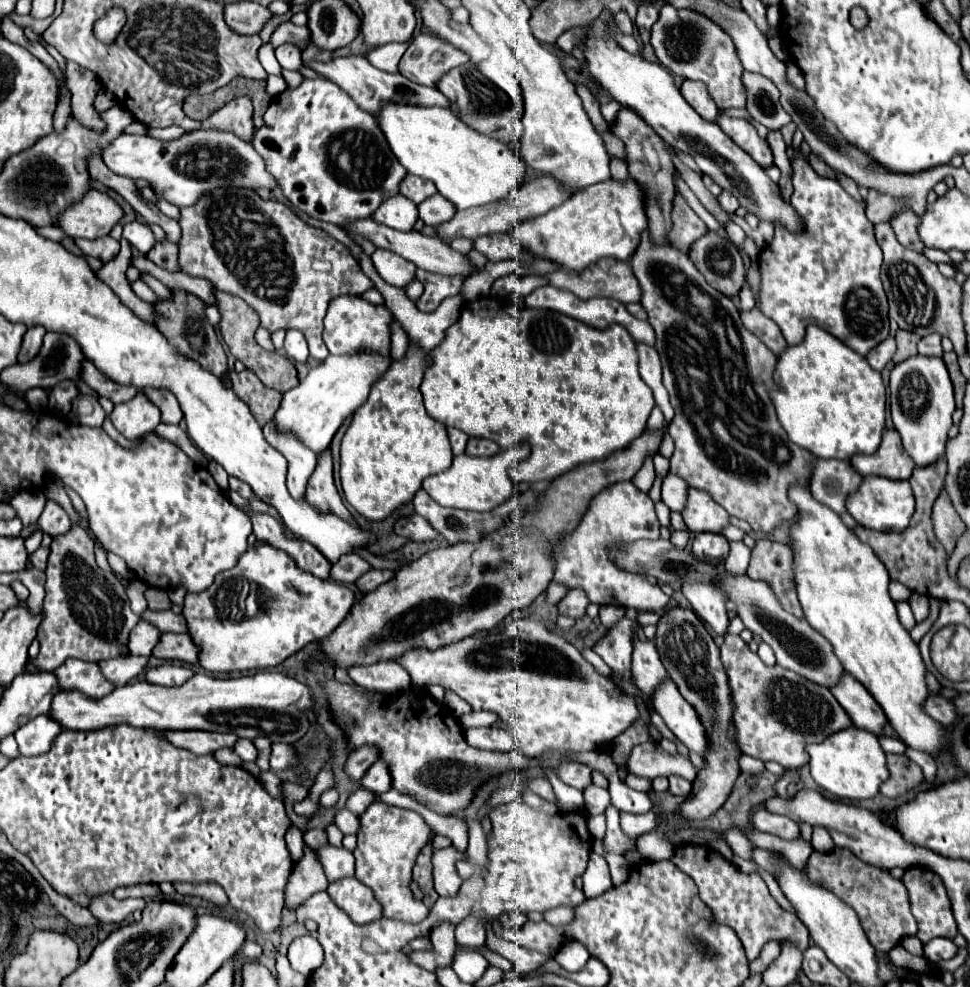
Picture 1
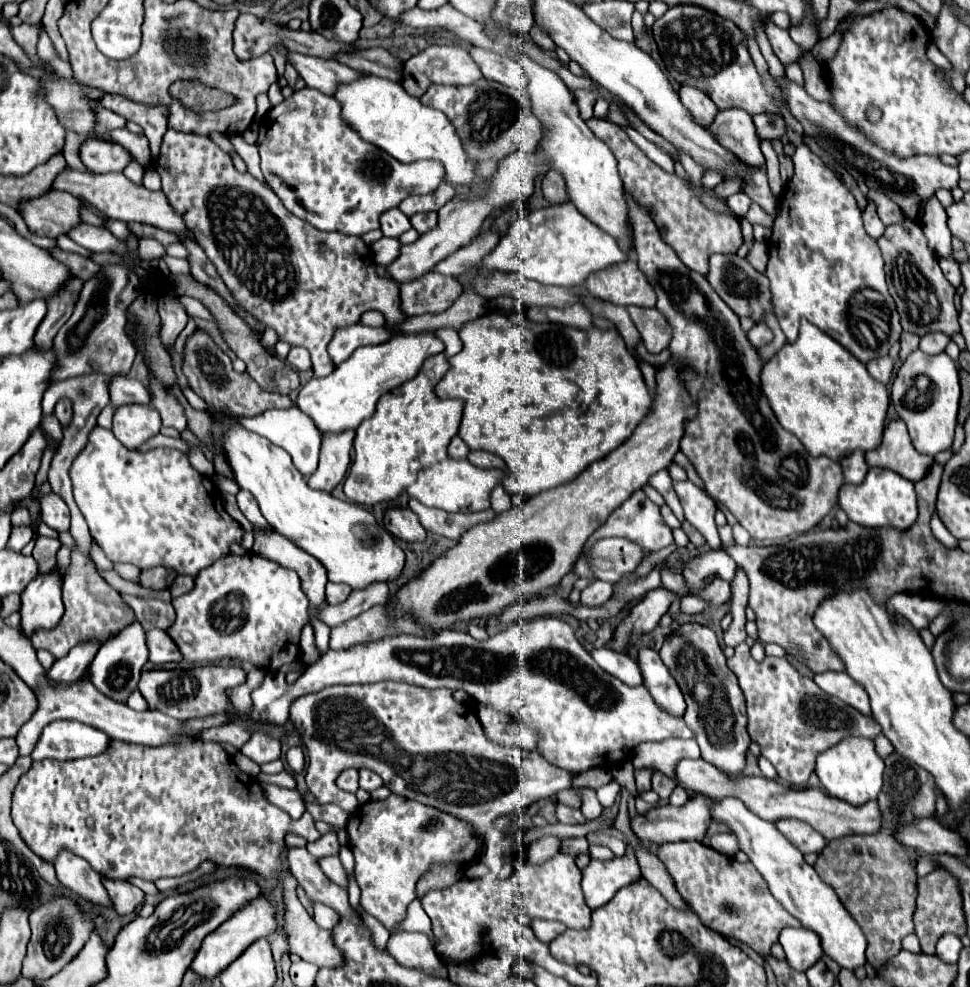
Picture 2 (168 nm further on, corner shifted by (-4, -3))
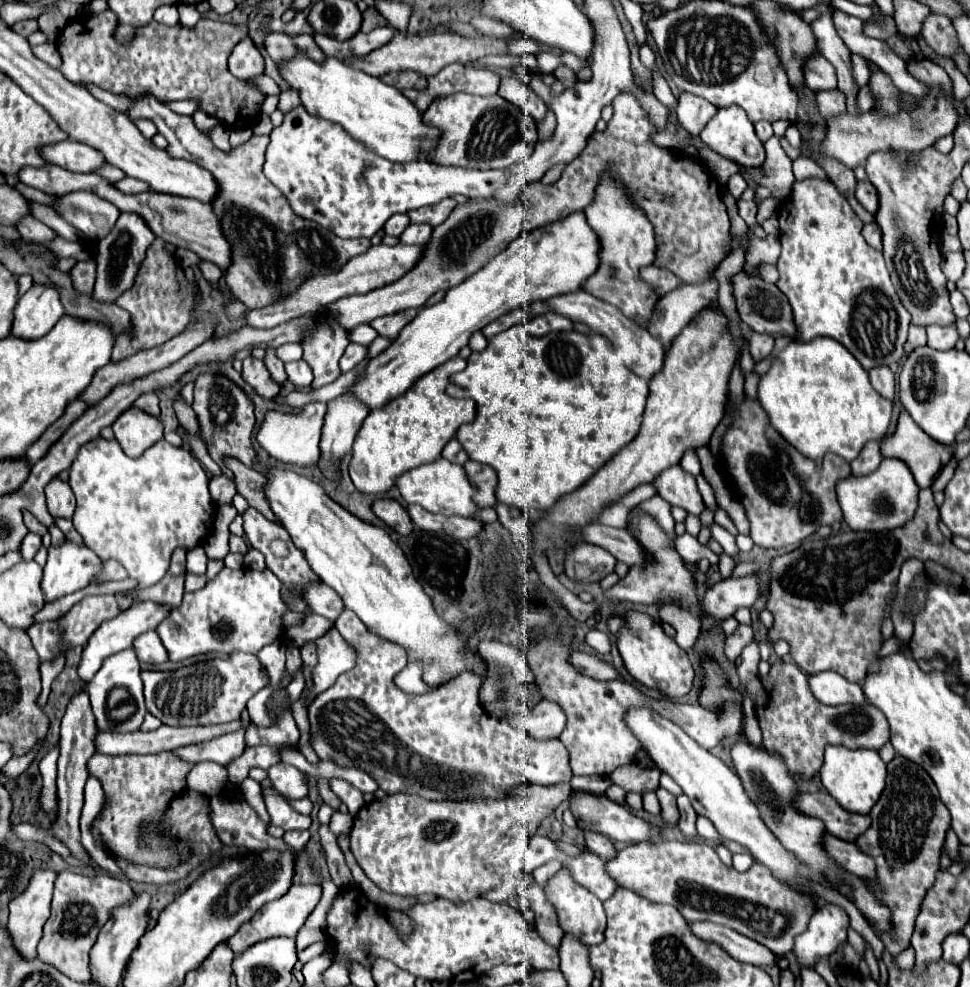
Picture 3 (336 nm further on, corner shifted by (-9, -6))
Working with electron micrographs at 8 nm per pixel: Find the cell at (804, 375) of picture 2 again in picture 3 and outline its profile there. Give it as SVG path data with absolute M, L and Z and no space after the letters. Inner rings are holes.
M828 337L812 339L810 343L790 343L786 349L782 349L768 373L764 373L760 379L758 401L768 413L772 427L800 453L814 459L818 467L826 453L840 455L846 461L856 459L856 455L868 441L882 439L886 435L892 417L892 401L884 399L878 391L874 391L868 381L866 369L856 363L856 359L848 353L846 347Z

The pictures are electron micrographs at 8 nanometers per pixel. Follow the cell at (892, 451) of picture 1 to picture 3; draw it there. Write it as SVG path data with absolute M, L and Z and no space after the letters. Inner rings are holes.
M906 411L900 413L900 419L898 419L898 425L896 425L894 435L882 439L880 449L882 449L882 457L896 457L896 459L904 461L904 463L908 465L908 469L912 471L918 487L922 487L922 489L924 489L924 487L930 487L930 485L934 483L934 479L938 477L938 473L942 471L942 467L950 461L950 457L952 457L952 453L954 453L952 447L940 445L940 443L936 443L934 439L930 439L930 437L912 421L912 417L910 417Z

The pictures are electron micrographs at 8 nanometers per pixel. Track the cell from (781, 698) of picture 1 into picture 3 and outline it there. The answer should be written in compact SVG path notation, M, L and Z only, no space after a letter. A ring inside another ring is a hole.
M752 641L742 651L742 661L738 665L740 687L746 689L750 699L754 701L754 709L760 721L760 729L764 735L764 747L768 753L780 755L790 775L810 781L824 763L824 747L826 745L842 745L848 749L880 749L890 739L890 727L880 709L866 703L862 707L856 705L824 705L820 703L810 687L808 675L802 673L794 663L778 661L770 667L770 673L762 677L758 673L758 643Z

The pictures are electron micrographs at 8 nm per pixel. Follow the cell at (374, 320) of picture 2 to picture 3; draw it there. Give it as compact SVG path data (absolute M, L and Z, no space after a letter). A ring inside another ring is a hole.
M362 323L360 327L354 327L354 329L350 331L350 341L360 343L360 345L370 345L376 337L378 337L378 335L376 335L376 331L372 329L370 323L366 323L366 325Z

